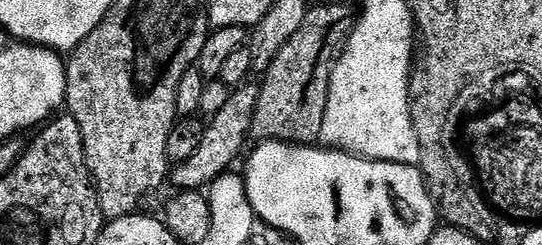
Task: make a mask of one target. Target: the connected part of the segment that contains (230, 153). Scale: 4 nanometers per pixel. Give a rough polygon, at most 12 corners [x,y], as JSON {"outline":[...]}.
{"outline":[[244,83],[204,127],[197,154],[170,183],[203,190],[251,136],[258,83]]}

